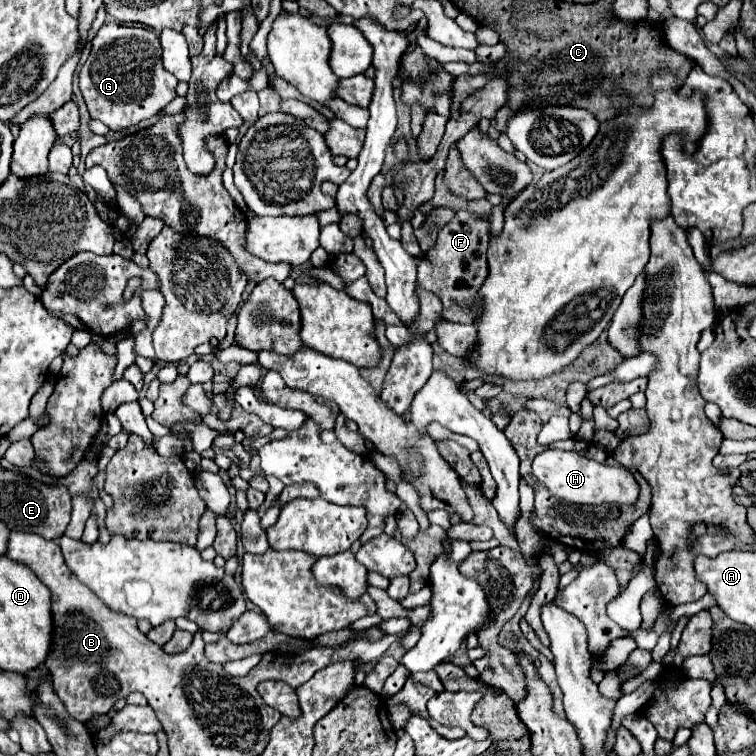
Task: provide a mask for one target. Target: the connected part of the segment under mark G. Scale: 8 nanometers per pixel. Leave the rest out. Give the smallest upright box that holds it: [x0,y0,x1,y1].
[79,23,179,133]

